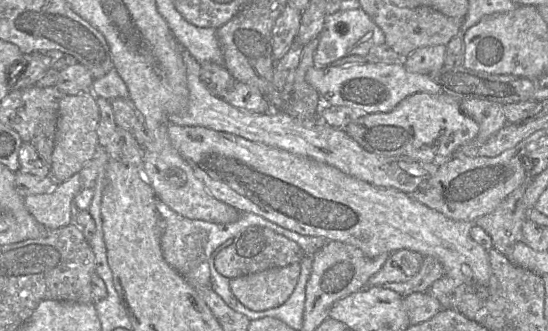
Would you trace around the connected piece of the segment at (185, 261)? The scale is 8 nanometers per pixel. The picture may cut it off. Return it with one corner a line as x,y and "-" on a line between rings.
161,200
157,201
156,208
162,221
161,248
164,259
172,268
184,276
192,286
194,286
194,284
211,286
209,258
212,252
219,245
228,239
233,239
237,233
250,226
266,227
287,237
288,239
296,242
306,255
312,256
312,254
328,242
328,240
323,237
303,235
286,229
260,215
250,212
241,213
240,217
232,223
217,224
203,220
186,218
173,211

